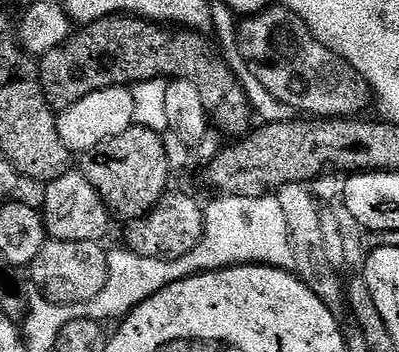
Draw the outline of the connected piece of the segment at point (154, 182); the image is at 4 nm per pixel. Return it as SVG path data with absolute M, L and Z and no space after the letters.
M134 124L126 132L122 132L122 136L110 136L110 140L102 140L102 144L98 144L98 148L90 148L85 154L79 155L78 170L98 192L109 215L113 219L121 218L121 223L124 224L146 216L146 212L150 212L150 208L154 208L154 204L158 204L158 200L169 189L170 171L161 131L151 130L145 126Z

